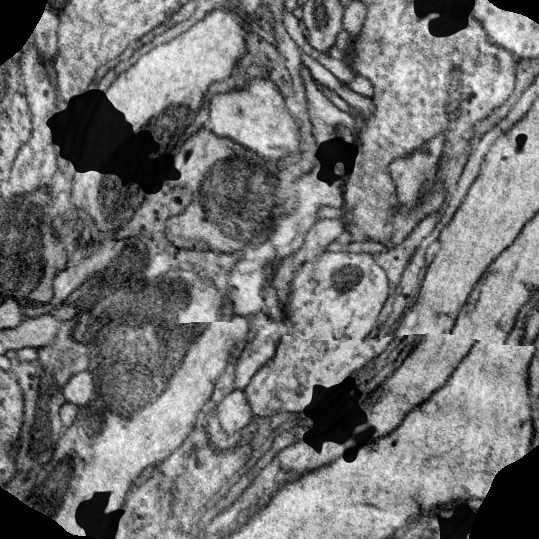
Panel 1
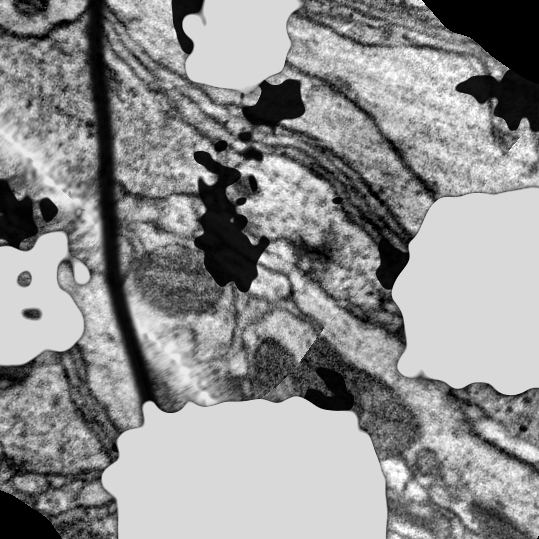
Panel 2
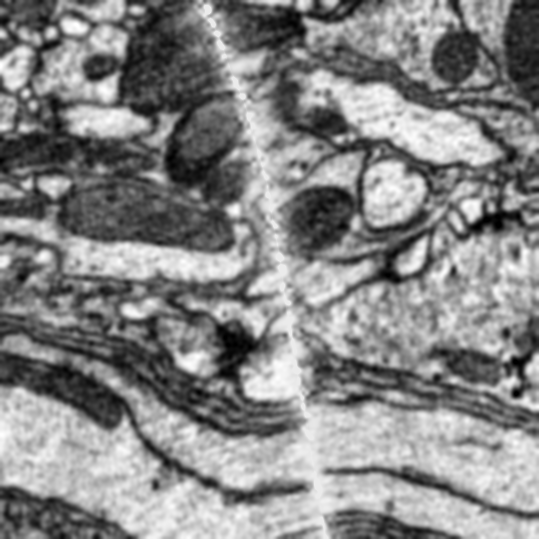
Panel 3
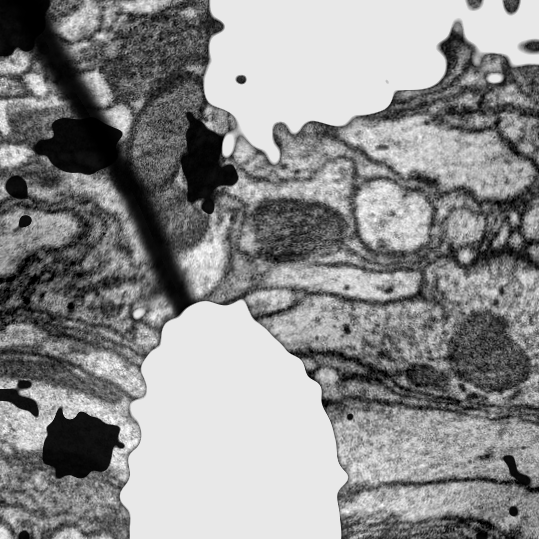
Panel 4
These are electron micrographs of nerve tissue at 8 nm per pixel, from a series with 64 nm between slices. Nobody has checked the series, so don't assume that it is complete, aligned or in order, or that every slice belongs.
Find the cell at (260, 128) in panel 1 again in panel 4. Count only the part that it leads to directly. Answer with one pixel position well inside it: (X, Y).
(394, 222)

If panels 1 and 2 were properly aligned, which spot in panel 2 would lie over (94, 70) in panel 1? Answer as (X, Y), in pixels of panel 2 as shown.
(83, 433)

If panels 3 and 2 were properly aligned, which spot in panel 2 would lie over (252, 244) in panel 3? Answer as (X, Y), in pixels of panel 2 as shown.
(246, 319)

